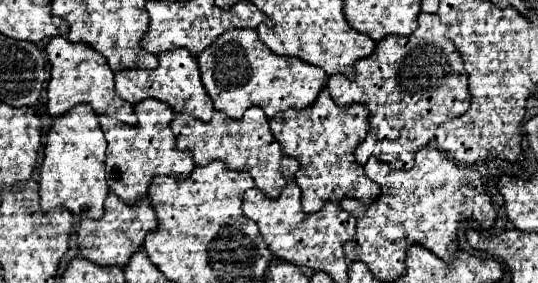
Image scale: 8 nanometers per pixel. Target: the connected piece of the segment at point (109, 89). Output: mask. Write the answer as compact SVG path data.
M63 36L51 38L47 44L47 56L51 62L51 80L47 86L47 112L51 116L61 116L77 104L89 104L97 114L115 116L117 112L133 112L133 106L127 106L113 88L113 74L105 58L91 50L87 44L73 44Z

